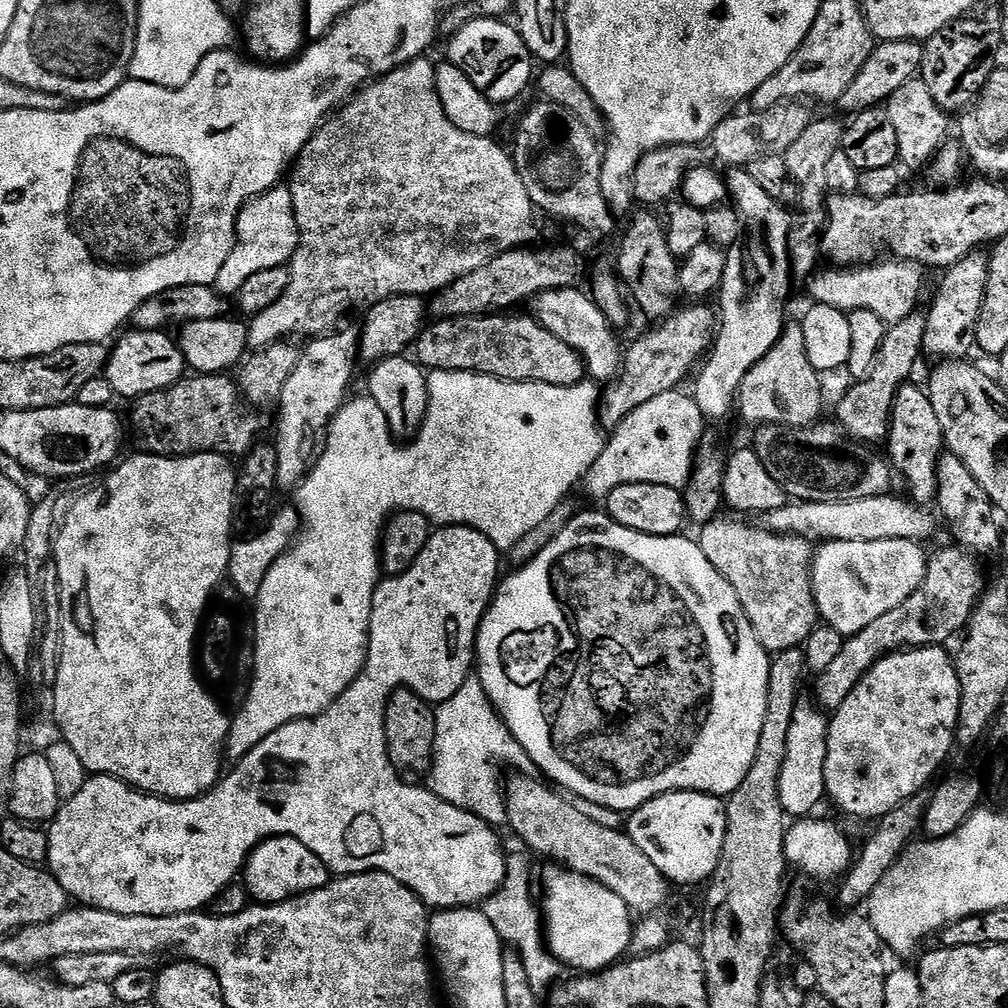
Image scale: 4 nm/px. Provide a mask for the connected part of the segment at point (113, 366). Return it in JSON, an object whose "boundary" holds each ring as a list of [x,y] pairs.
{"boundary":[[[133,327],[131,331],[125,331],[115,341],[117,344],[113,343],[110,348],[106,375],[114,386],[117,397],[125,396],[125,401],[131,402],[142,394],[154,394],[154,390],[166,390],[179,380],[185,379],[184,355],[179,343],[173,337],[171,340],[167,336],[169,334],[167,331],[142,330],[137,327]]]}

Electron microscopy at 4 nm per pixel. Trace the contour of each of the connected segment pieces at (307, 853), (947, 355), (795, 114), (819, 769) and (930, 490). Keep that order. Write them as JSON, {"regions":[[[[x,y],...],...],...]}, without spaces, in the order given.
{"regions":[[[[271,836],[268,840],[261,840],[259,846],[248,855],[248,863],[242,873],[242,883],[257,905],[293,900],[295,896],[326,886],[329,879],[330,873],[322,858],[318,858],[310,846],[302,846],[302,842],[293,836]]],[[[977,250],[943,273],[944,281],[932,300],[932,309],[926,312],[928,321],[924,335],[924,352],[937,356],[937,361],[963,360],[971,357],[971,352],[974,352],[978,314],[986,294],[988,261],[989,257],[983,251]]],[[[785,102],[770,106],[761,112],[747,110],[748,112],[737,111],[735,114],[729,114],[710,132],[712,152],[724,166],[747,166],[759,156],[783,154],[790,150],[790,145],[806,131],[806,126],[812,124],[814,113],[807,107],[811,108],[804,102]]],[[[801,698],[794,706],[794,719],[790,722],[790,735],[786,741],[786,762],[782,762],[782,778],[778,778],[778,798],[785,813],[792,818],[811,817],[815,813],[812,811],[826,800],[829,717],[811,699],[808,700]]],[[[916,382],[901,384],[892,407],[892,417],[888,422],[886,441],[887,459],[893,469],[908,483],[907,495],[915,503],[928,506],[936,499],[936,464],[945,451],[942,426],[938,426],[938,414],[930,402],[927,391]]]]}

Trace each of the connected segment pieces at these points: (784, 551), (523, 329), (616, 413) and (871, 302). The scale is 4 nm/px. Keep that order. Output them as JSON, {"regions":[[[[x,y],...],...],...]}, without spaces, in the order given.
{"regions":[[[[724,519],[711,520],[699,529],[702,554],[706,554],[710,566],[734,586],[734,594],[738,594],[738,602],[766,651],[775,654],[801,647],[818,623],[812,593],[813,545],[800,536],[781,536],[763,526],[751,528],[748,524]]],[[[516,314],[433,319],[427,326],[421,328],[419,336],[416,337],[415,359],[425,369],[433,372],[477,372],[479,376],[496,376],[500,380],[513,380],[523,384],[570,387],[585,379],[584,360],[578,354],[578,350],[566,346],[562,338],[550,334],[550,330],[546,330],[546,326],[539,324],[535,316],[531,314],[512,315]]],[[[707,303],[689,304],[692,304],[689,308],[677,307],[672,315],[664,317],[649,332],[642,333],[629,348],[627,345],[619,376],[607,381],[599,393],[598,415],[601,429],[616,428],[629,414],[638,410],[638,406],[650,402],[650,398],[677,391],[683,385],[680,383],[688,375],[691,377],[697,365],[705,359],[716,339],[718,316],[713,309],[711,312],[704,305]]],[[[884,258],[879,262],[864,262],[859,266],[832,266],[829,272],[817,271],[807,287],[813,301],[834,306],[846,313],[869,308],[884,320],[885,325],[891,326],[917,311],[919,304],[916,303],[924,292],[924,272],[921,265],[913,264],[910,260]]]]}

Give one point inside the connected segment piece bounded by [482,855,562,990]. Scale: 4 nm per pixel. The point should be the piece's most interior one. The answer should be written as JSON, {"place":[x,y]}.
{"place":[513,910]}

